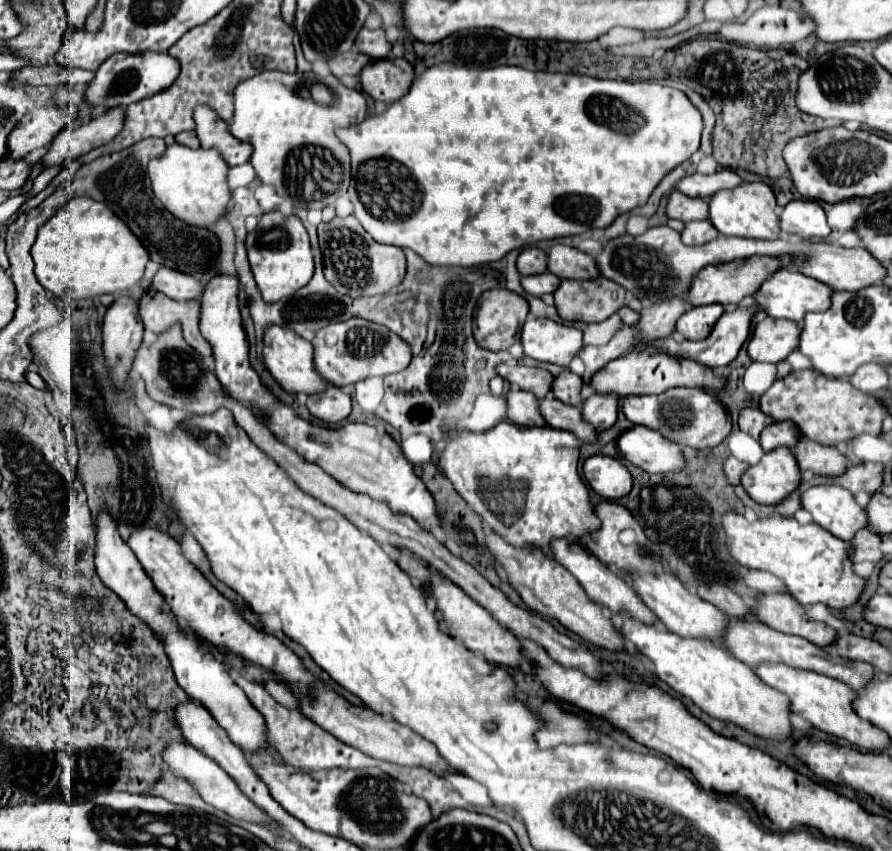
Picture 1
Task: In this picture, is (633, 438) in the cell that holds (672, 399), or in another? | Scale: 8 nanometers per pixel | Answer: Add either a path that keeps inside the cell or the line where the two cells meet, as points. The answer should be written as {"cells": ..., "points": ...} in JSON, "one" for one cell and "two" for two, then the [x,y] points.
{"cells":"two","points":[[634,425],[648,426],[651,430],[661,433],[661,436],[676,442],[682,448]]}

